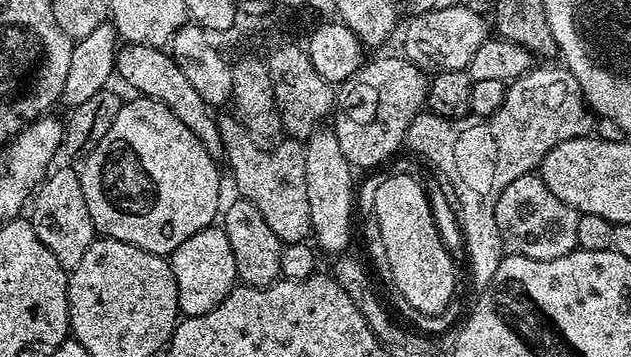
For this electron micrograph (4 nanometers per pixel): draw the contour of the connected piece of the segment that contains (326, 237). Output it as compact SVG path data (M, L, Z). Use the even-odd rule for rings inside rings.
M321 126L304 141L307 166L307 198L309 199L309 226L317 235L315 244L322 253L341 254L355 236L355 180L354 169L339 146L339 138L332 127Z

